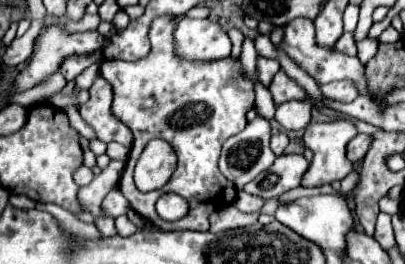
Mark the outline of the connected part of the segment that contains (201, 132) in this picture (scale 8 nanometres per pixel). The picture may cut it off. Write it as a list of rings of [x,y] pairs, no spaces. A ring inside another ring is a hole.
[[[159,17],[154,19],[149,29],[149,40],[151,43],[151,51],[149,57],[143,57],[139,61],[105,61],[101,65],[101,77],[105,77],[113,91],[115,91],[115,99],[113,99],[113,111],[115,115],[119,115],[119,119],[123,119],[123,123],[127,123],[127,127],[133,131],[133,147],[129,153],[129,161],[125,165],[125,171],[121,175],[121,183],[119,189],[125,195],[125,199],[129,201],[131,209],[135,213],[139,213],[141,217],[149,219],[155,227],[159,227],[162,231],[175,230],[191,230],[206,232],[210,229],[209,215],[213,211],[219,211],[227,205],[231,205],[237,197],[237,189],[235,185],[219,171],[217,161],[219,161],[219,153],[223,143],[243,131],[243,127],[247,125],[245,113],[253,107],[253,83],[245,77],[243,67],[240,61],[233,61],[231,57],[215,61],[215,63],[189,63],[189,61],[179,61],[175,57],[173,51],[173,39],[171,39],[171,31],[175,29],[175,19],[173,17]],[[151,139],[165,139],[177,153],[177,169],[171,175],[171,179],[157,191],[149,191],[149,193],[141,193],[135,183],[133,183],[133,169],[135,163],[139,159],[139,155],[143,153],[143,147],[147,141]],[[163,193],[177,193],[181,195],[187,203],[189,203],[189,213],[185,217],[181,217],[179,221],[163,221],[157,211],[155,211],[155,201],[163,195]]]

